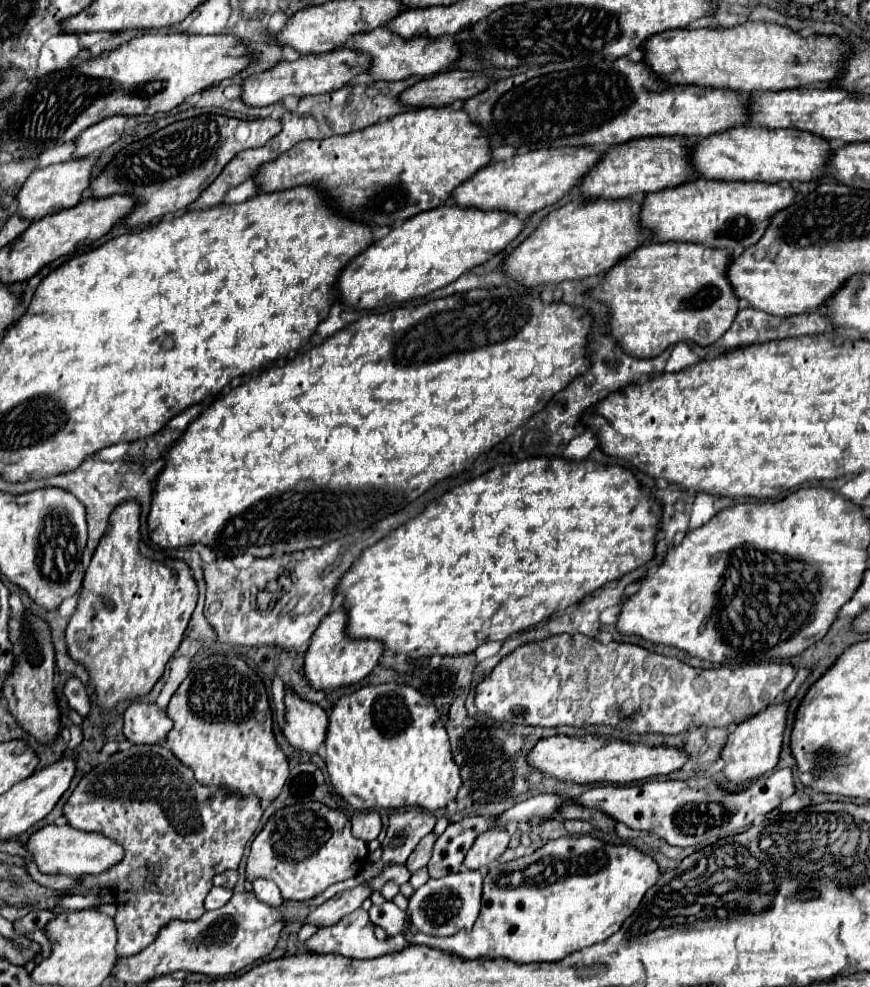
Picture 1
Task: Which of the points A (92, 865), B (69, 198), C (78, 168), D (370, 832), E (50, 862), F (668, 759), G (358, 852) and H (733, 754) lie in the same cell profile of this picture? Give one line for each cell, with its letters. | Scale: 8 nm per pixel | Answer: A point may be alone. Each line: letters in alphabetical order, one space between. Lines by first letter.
A E
B C
D
F
G
H

